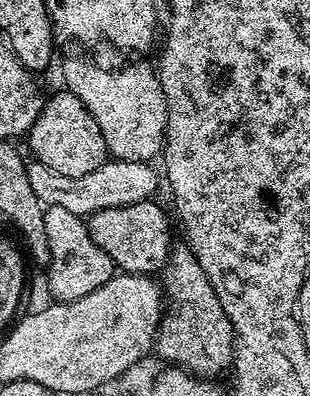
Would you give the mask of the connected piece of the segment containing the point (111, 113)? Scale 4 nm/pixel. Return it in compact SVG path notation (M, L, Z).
M70 57L62 65L65 88L96 119L100 135L104 135L106 152L113 160L153 162L153 157L163 152L166 143L166 100L160 79L153 68L130 65L119 73L101 69L82 57Z

